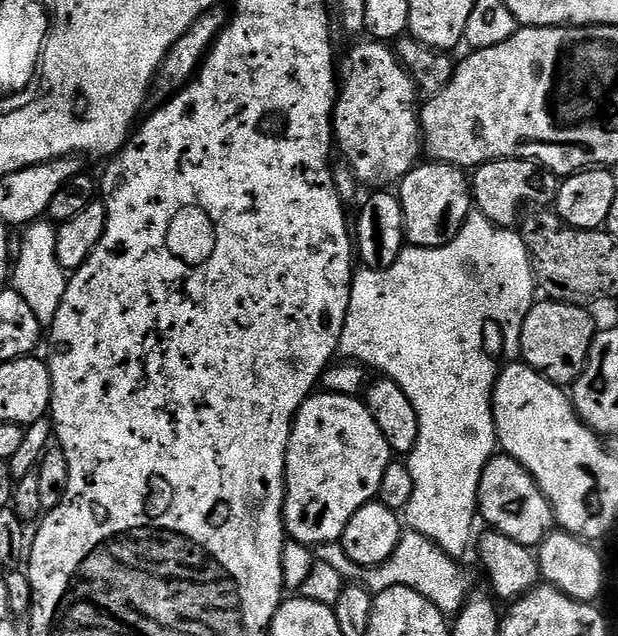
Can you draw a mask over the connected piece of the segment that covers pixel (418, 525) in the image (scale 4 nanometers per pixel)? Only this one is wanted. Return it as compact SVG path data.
M476 210L470 211L465 225L450 244L445 244L441 248L406 246L402 248L399 258L390 268L362 267L353 277L351 302L347 306L347 318L343 322L340 355L346 361L356 362L369 370L377 367L381 371L378 373L382 377L400 384L403 394L407 394L407 398L411 398L411 406L415 406L415 414L419 414L419 442L415 444L415 450L407 457L411 478L415 478L415 494L411 494L411 502L403 509L403 512L407 517L408 527L412 531L431 538L446 554L454 558L461 558L468 548L470 551L471 545L474 543L473 519L476 521L479 516L477 506L479 482L483 478L483 470L487 466L487 462L499 448L497 427L493 417L493 388L497 384L502 368L506 364L514 363L520 357L523 322L530 310L533 309L538 296L539 285L533 277L533 263L520 231L513 228L500 228L495 222L491 222L491 218L487 218Z

